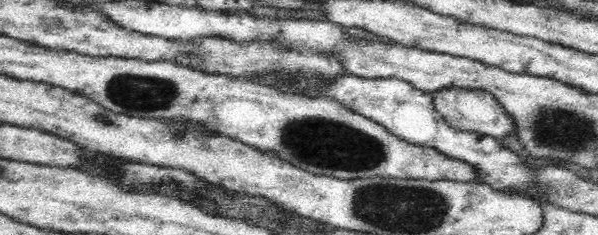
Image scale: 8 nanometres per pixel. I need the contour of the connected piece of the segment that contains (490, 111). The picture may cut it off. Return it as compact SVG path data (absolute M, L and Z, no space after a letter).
M444 88L433 93L436 111L453 128L466 132L478 132L480 135L489 135L496 139L510 135L515 130L515 123L511 121L511 116L505 113L495 97L491 93L481 89L466 88Z

